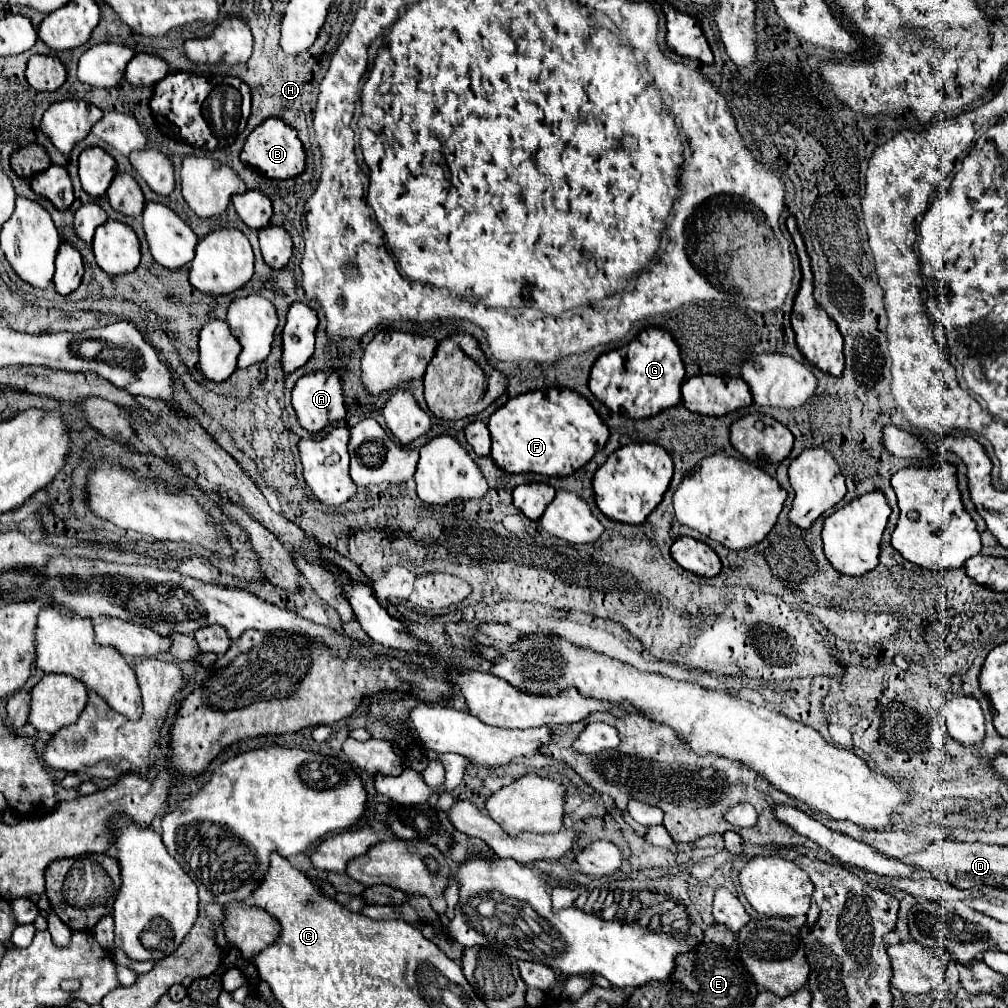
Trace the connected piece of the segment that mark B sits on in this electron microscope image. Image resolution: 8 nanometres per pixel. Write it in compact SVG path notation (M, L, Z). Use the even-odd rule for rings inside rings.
M267 119L247 137L241 151L241 161L269 179L291 179L305 169L305 151L297 139L297 131L291 125L281 119Z

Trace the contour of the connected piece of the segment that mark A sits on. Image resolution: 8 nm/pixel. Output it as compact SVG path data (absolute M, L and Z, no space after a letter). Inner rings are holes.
M315 371L301 377L291 391L291 405L301 427L309 433L345 419L343 387L335 371Z

